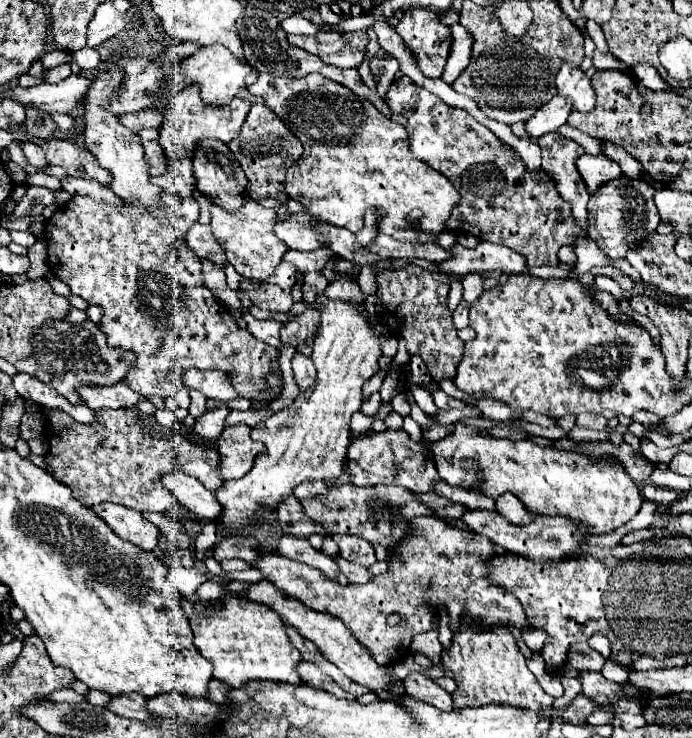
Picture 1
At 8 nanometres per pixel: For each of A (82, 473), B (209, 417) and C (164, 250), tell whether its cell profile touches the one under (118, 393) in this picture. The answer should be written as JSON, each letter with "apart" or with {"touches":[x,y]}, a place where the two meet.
{"A":{"touches":[116,408]},"B":"apart","C":{"touches":[135,389]}}

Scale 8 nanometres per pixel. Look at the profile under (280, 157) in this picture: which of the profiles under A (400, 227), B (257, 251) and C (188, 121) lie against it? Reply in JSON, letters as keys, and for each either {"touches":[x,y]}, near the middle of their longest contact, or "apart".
{"A":{"touches":[293,134]},"B":{"touches":[259,201]},"C":{"touches":[241,126]}}

